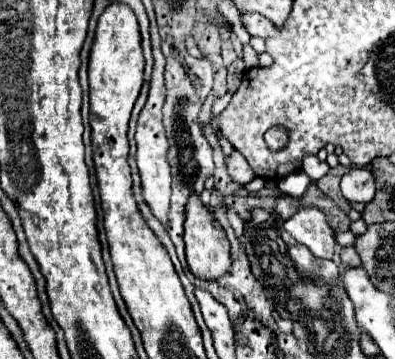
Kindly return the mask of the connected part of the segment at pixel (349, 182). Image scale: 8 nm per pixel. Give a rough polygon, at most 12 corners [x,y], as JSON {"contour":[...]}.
{"contour":[[364,167],[342,177],[342,195],[354,203],[374,199],[374,177]]}

